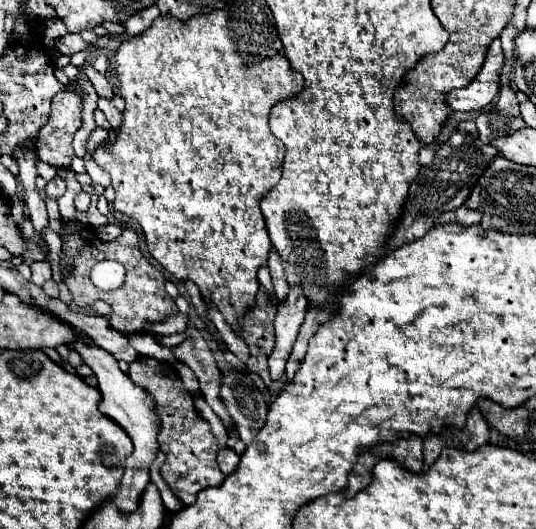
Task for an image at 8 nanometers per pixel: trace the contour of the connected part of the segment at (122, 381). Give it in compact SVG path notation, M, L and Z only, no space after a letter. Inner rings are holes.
M79 338L77 344L73 344L73 350L77 350L83 358L83 362L95 372L97 380L99 380L99 390L101 390L101 404L99 410L109 416L111 420L115 420L133 440L133 454L127 458L127 466L125 466L125 474L121 478L121 488L115 496L115 504L125 510L125 512L133 512L139 504L139 496L145 490L145 486L149 484L149 466L159 450L157 444L157 428L159 428L159 420L153 412L153 400L149 400L149 394L143 388L137 388L127 374L123 374L119 370L117 360L113 360L113 356L109 356L109 352L105 352L103 348L99 348L97 344L87 346L85 338Z

